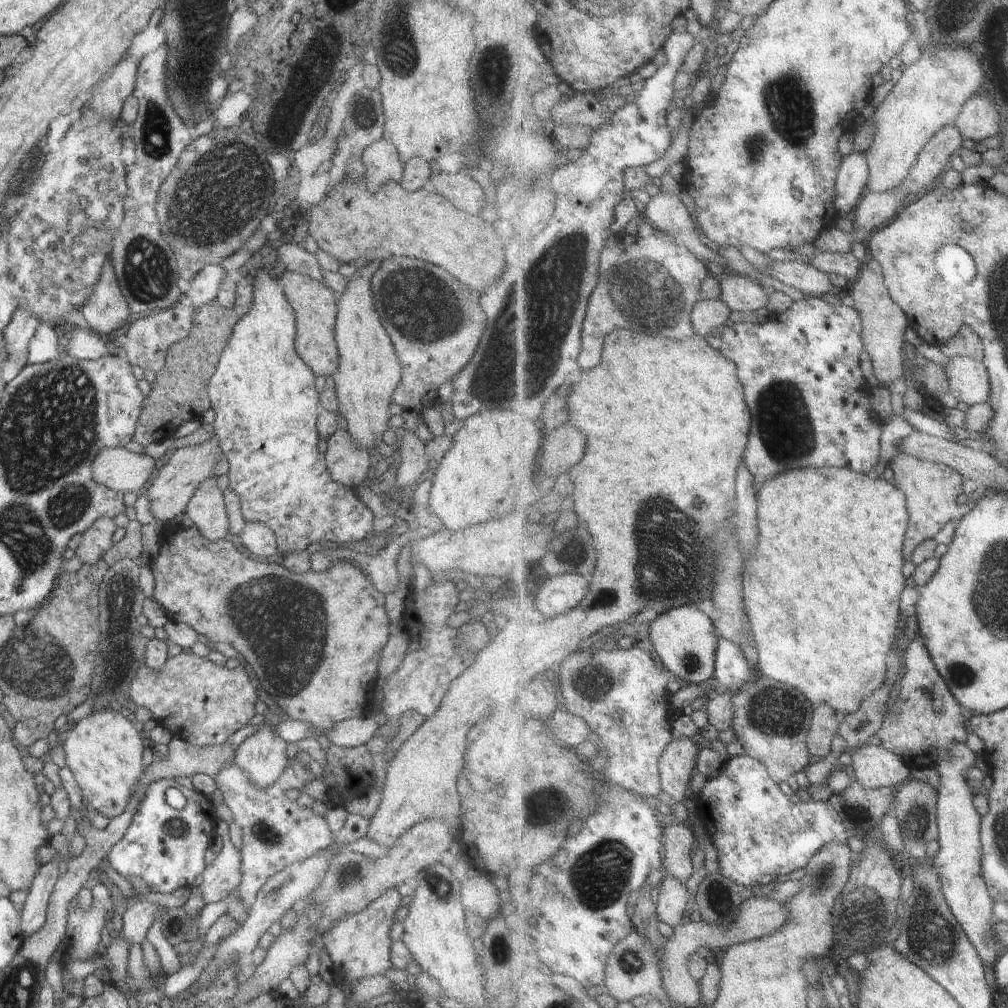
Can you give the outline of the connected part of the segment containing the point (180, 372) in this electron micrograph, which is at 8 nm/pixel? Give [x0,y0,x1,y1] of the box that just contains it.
[133,302,249,447]

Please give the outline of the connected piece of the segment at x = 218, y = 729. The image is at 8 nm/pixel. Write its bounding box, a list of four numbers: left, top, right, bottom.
[129,652,258,746]

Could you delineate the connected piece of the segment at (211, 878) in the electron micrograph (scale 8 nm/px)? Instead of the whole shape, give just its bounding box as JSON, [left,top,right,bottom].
[198,838,242,904]

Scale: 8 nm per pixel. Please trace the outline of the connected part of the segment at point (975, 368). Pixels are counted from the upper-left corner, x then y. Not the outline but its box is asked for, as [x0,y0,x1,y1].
[945,356,994,406]

